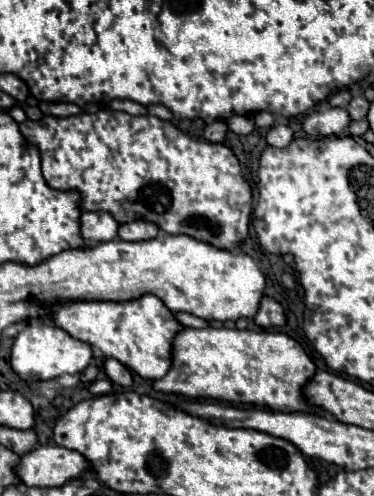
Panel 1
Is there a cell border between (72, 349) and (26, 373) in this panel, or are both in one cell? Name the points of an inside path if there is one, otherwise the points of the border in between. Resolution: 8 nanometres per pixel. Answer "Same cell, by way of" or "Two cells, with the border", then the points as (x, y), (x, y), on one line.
Same cell, by way of (58, 359), (26, 368)

